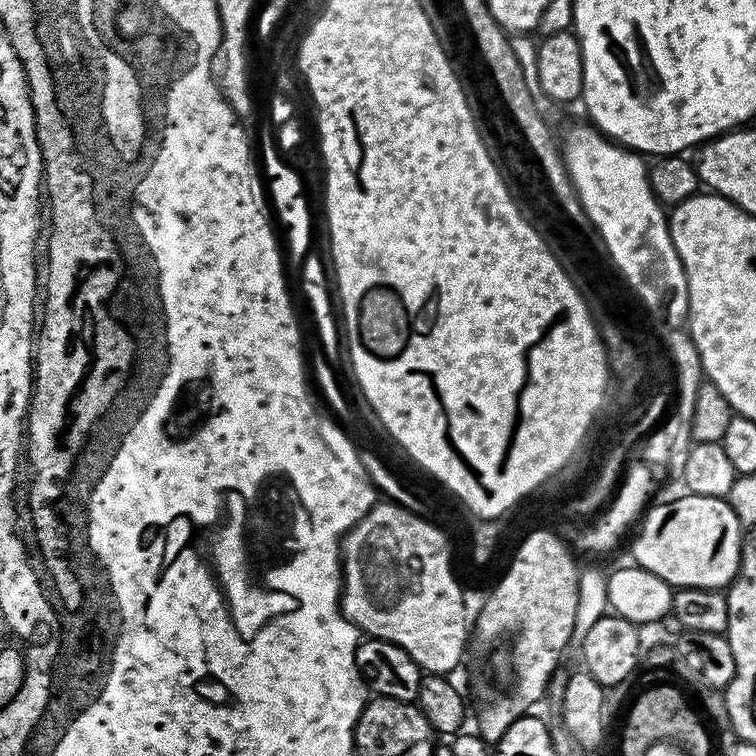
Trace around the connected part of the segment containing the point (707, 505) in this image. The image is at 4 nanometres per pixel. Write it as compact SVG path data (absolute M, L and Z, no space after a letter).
M685 495L678 497L673 504L656 504L645 514L640 533L632 540L632 556L636 559L633 561L677 589L727 589L740 571L742 525L736 516L736 508L727 499L718 496Z

